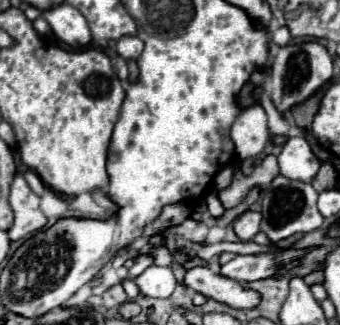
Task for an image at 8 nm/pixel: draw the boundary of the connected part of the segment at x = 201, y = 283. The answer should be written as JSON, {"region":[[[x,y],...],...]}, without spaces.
{"region":[[[194,266],[186,270],[184,286],[188,286],[194,292],[204,294],[206,298],[226,302],[232,308],[252,308],[260,300],[258,292],[244,290],[238,280],[216,274],[208,266]]]}

